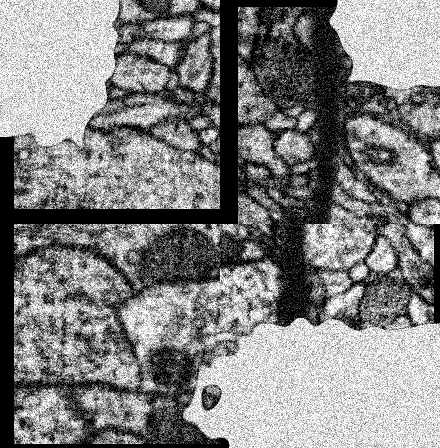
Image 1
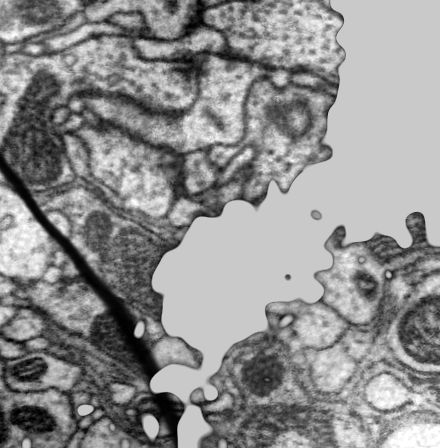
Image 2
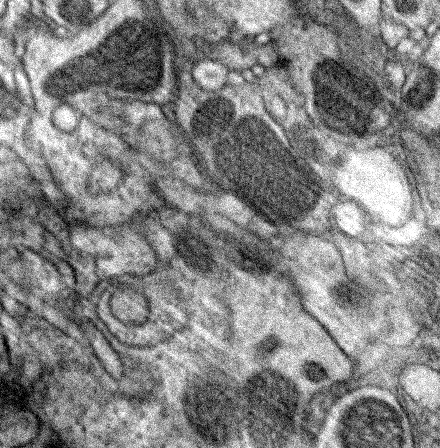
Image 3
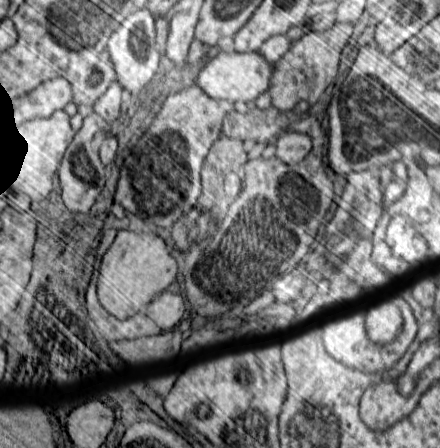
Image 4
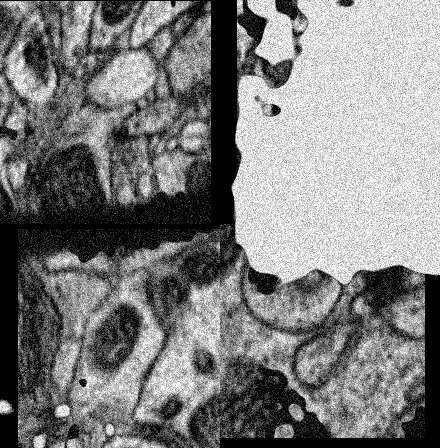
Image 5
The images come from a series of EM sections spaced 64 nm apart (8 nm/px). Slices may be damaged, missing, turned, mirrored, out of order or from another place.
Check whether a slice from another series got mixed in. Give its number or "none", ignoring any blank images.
1

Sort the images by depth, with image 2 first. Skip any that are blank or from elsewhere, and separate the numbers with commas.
2, 3, 4, 5

